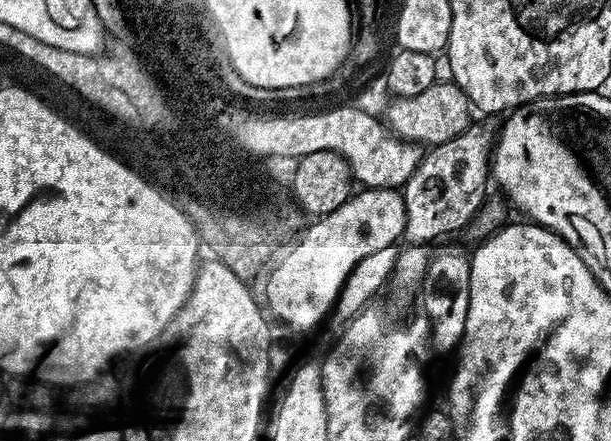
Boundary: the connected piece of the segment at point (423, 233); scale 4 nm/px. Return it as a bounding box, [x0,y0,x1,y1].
[401,125,496,245]

